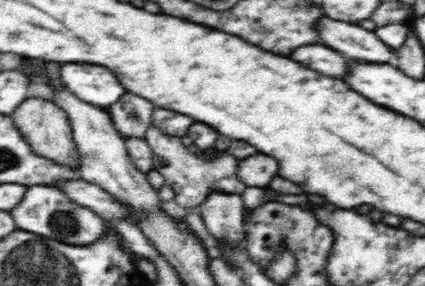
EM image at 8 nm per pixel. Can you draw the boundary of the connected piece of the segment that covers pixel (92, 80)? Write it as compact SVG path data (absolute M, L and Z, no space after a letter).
M70 62L60 68L59 77L76 98L102 109L108 109L126 94L116 76L104 66Z

